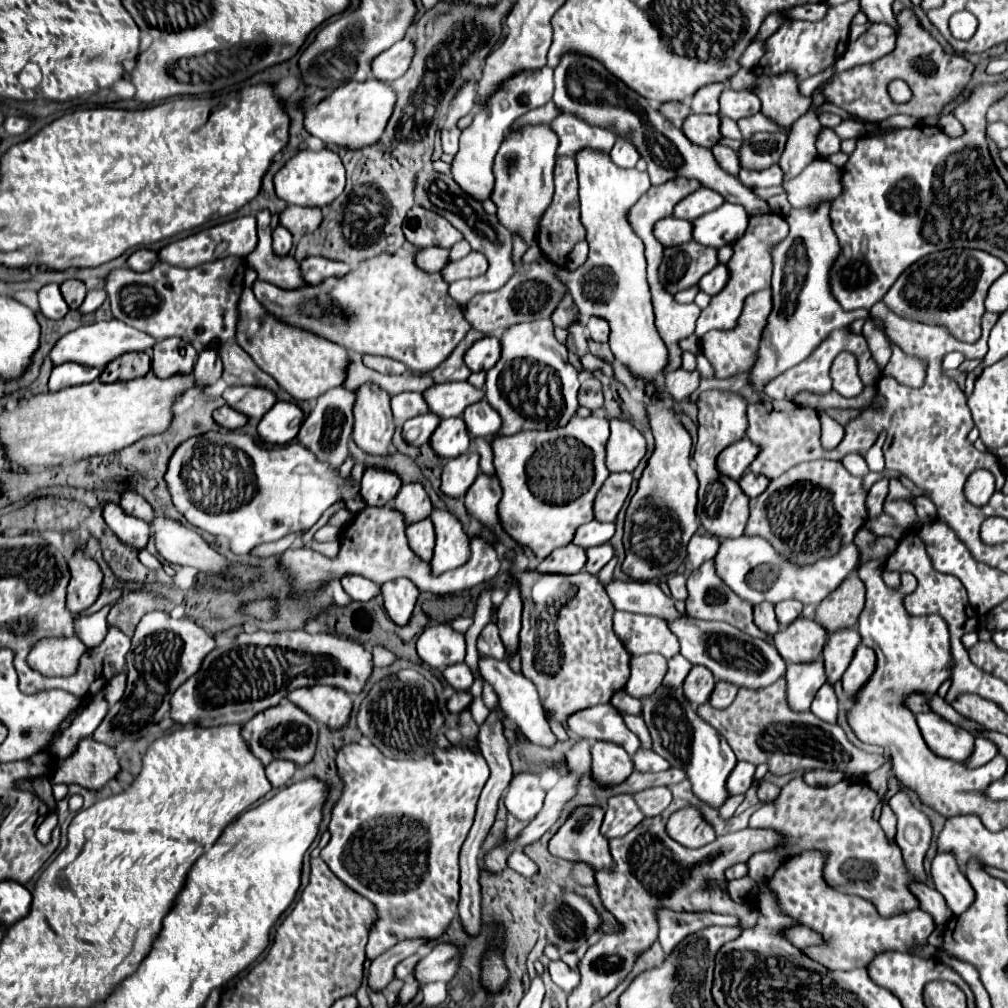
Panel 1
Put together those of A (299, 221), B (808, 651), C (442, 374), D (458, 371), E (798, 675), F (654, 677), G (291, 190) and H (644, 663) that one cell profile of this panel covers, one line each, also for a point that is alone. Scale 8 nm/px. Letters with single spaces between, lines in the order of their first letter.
A
B
C D
E
F H
G

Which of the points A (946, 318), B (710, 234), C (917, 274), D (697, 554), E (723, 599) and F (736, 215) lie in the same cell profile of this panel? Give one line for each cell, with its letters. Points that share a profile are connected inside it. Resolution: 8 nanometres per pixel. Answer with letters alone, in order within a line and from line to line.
A C
B F
D
E

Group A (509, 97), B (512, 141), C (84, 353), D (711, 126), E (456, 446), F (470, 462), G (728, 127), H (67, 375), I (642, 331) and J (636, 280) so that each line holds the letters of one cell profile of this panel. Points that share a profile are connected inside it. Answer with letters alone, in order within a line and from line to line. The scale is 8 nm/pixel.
A
B
C
D
E
F
G
H
I J

